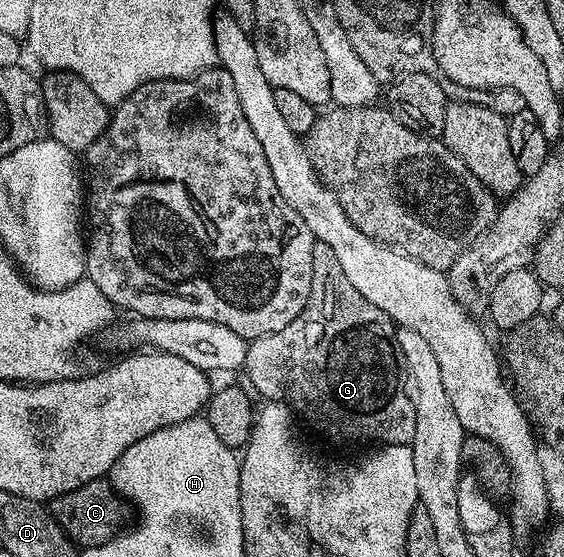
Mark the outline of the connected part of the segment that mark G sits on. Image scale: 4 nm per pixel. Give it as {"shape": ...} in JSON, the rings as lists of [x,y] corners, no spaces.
{"shape":[[[314,241],[311,292],[307,296],[307,304],[303,308],[303,312],[299,312],[299,316],[295,316],[295,320],[291,320],[291,324],[287,324],[287,328],[274,334],[259,336],[249,342],[243,374],[249,377],[250,383],[248,382],[248,385],[254,391],[257,389],[262,394],[262,399],[270,402],[282,402],[284,406],[288,406],[293,411],[294,415],[301,417],[302,414],[307,421],[313,422],[315,429],[322,430],[329,438],[342,438],[345,442],[377,442],[373,444],[407,446],[412,443],[415,436],[415,404],[409,399],[409,394],[405,390],[403,363],[397,348],[397,332],[398,327],[382,310],[375,308],[375,304],[371,304],[371,300],[367,300],[367,296],[359,296],[359,292],[355,292],[351,280],[347,280],[342,266],[339,265],[339,259],[336,258],[335,252],[331,252],[331,248],[327,248],[327,244]]]}

